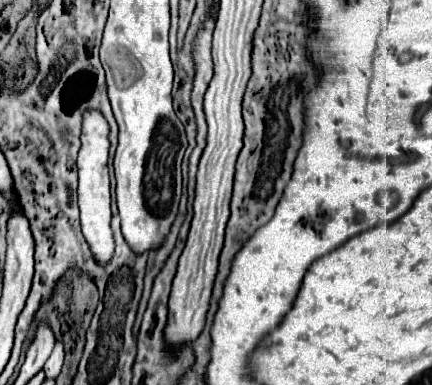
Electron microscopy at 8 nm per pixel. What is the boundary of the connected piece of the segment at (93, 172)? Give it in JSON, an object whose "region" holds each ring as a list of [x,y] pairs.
{"region":[[[86,110],[82,120],[82,146],[78,154],[78,196],[80,196],[80,224],[82,234],[90,246],[96,264],[106,266],[114,256],[114,234],[110,228],[110,178],[108,178],[108,150],[110,126],[102,112]]]}

